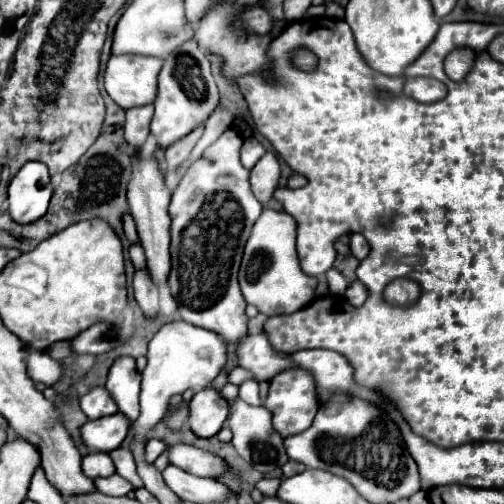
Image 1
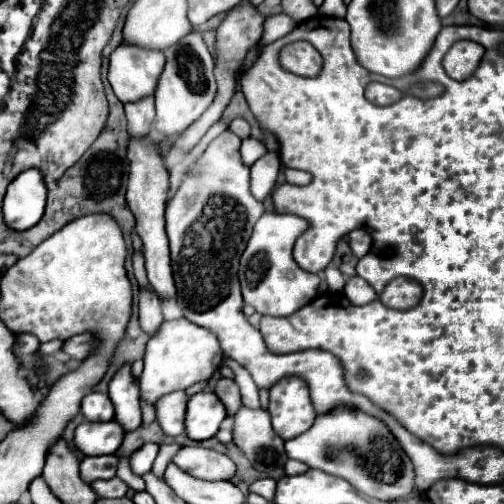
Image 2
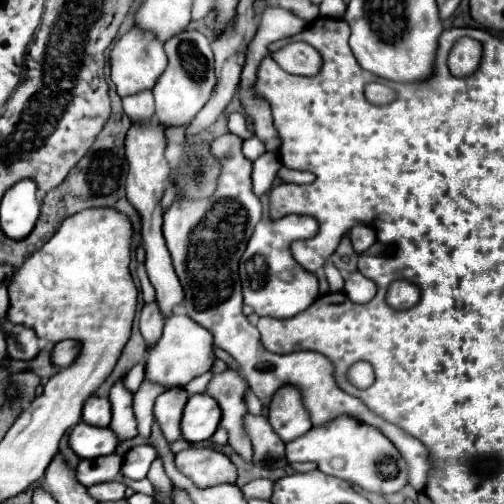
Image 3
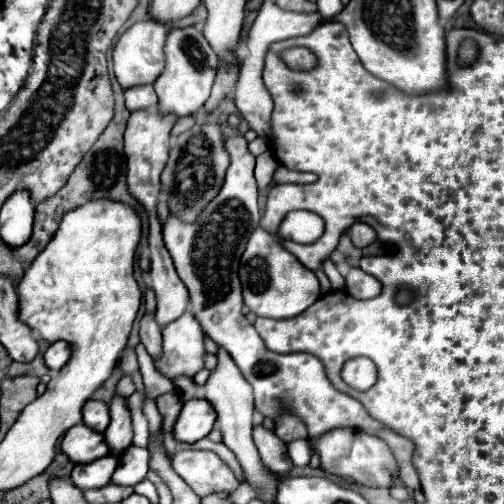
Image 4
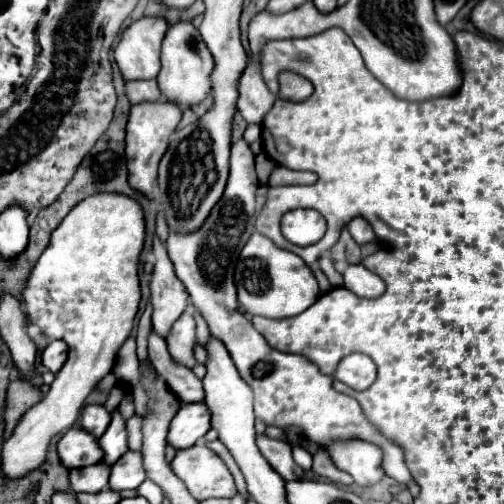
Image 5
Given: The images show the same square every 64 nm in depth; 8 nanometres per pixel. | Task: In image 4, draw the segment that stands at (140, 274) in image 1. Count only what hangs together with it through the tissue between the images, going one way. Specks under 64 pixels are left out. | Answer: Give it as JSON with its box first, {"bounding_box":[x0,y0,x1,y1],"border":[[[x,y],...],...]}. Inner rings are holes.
{"bounding_box":[140,312,162,358],"border":[[[146,312],[140,320],[140,340],[152,358],[160,356],[160,340],[162,328],[154,320],[154,312]]]}

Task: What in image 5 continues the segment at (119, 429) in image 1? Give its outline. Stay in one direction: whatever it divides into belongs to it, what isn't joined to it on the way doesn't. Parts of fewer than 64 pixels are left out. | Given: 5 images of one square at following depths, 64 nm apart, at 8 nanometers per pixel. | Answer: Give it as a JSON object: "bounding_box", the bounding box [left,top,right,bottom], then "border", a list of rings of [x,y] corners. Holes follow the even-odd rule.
{"bounding_box":[58,426,104,468],"border":[[[80,426],[70,428],[58,442],[58,454],[66,468],[84,468],[102,460],[104,452],[98,438]]]}

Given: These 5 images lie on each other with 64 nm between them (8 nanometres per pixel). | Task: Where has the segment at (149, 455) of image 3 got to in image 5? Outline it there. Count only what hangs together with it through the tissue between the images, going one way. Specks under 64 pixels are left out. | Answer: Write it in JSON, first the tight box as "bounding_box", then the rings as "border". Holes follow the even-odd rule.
{"bounding_box":[110,450,146,492],"border":[[[128,450],[114,466],[110,474],[110,488],[116,492],[122,490],[136,490],[146,478],[144,464],[142,464],[142,452]]]}

